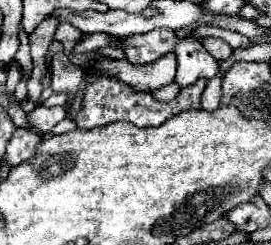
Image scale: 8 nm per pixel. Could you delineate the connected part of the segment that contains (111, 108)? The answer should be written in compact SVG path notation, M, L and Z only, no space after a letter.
M92 79L90 87L84 93L82 101L82 111L76 115L76 125L80 129L94 129L94 127L104 127L114 121L128 121L138 127L158 127L172 115L180 111L190 111L190 109L200 109L200 97L206 89L206 79L188 85L188 89L182 89L176 99L172 101L158 101L152 97L152 93L134 93L128 85L116 81L116 79Z

